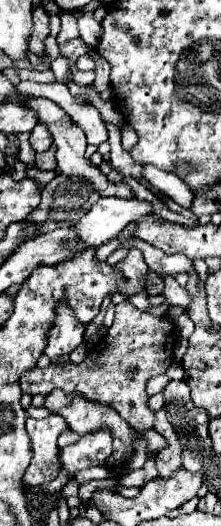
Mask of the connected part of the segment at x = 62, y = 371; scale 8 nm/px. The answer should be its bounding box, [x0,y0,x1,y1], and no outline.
[19,301,179,431]

